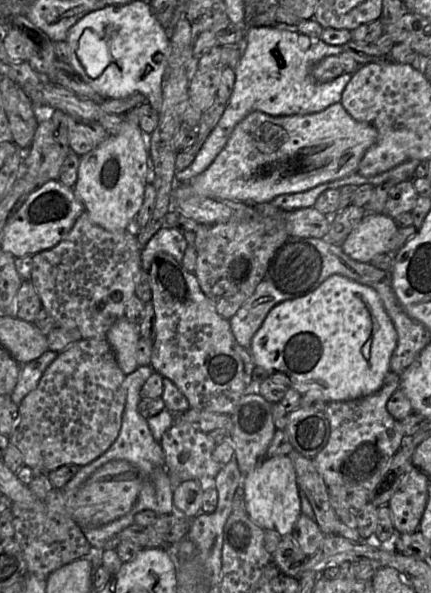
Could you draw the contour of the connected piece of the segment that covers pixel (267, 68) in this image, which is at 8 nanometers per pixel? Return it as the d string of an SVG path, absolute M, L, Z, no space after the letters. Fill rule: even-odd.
M250 26L237 45L241 52L241 59L234 69L235 84L231 98L215 128L203 143L194 161L183 171L176 172L175 181L178 183L189 182L192 178L204 172L226 146L234 128L248 114L260 111L271 116L306 115L321 112L332 104L341 101L342 93L352 78L352 74L343 73L339 77L325 83L316 81L311 75L312 66L327 56L338 56L345 50L342 45L329 45L320 38L310 38L299 32L278 29L276 27Z

